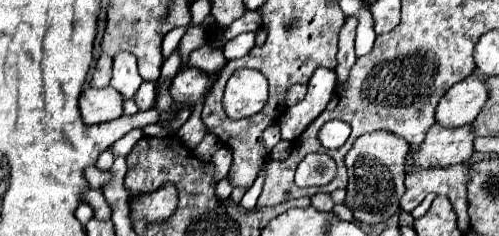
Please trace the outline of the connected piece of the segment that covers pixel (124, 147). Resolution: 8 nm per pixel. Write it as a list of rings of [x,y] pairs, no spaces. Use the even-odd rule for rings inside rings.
[[[133,129],[133,131],[129,131],[127,135],[123,135],[123,137],[113,145],[113,151],[117,151],[117,155],[127,155],[141,137],[143,137],[143,131],[141,131],[141,129]]]

